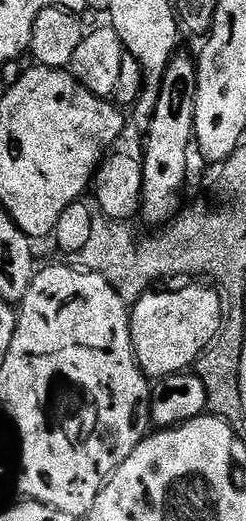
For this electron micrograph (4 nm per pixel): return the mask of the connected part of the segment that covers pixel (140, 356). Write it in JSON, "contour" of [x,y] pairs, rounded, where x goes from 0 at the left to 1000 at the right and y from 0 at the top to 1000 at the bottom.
{"contour":[[[776,539],[764,551],[715,559],[618,555],[565,568],[528,591],[533,660],[549,691],[602,729],[675,727],[683,720],[756,714],[797,695],[809,678],[870,655],[907,620],[907,576],[878,553]]]}

